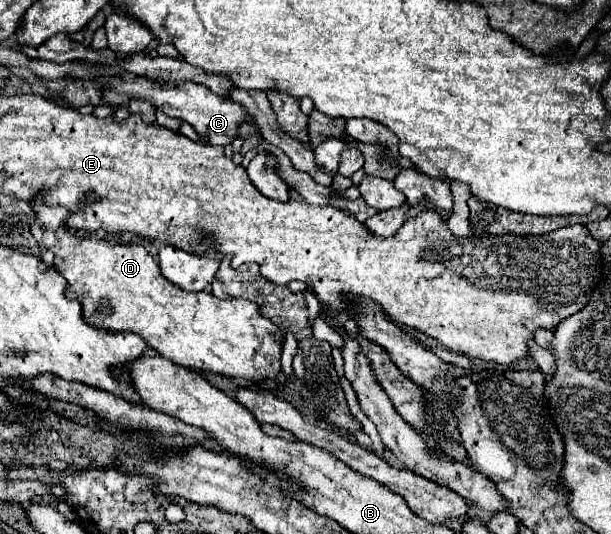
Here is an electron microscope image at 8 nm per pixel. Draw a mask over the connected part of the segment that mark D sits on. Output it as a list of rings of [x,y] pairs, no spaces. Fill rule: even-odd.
[[[35,195],[31,233],[41,249],[55,253],[55,269],[67,279],[67,295],[83,305],[83,317],[93,327],[137,333],[171,363],[189,369],[207,369],[255,383],[279,373],[281,331],[263,317],[259,305],[247,299],[217,299],[209,291],[183,291],[163,279],[159,263],[143,245],[125,245],[115,239],[91,239],[67,229],[69,209],[49,205]]]

